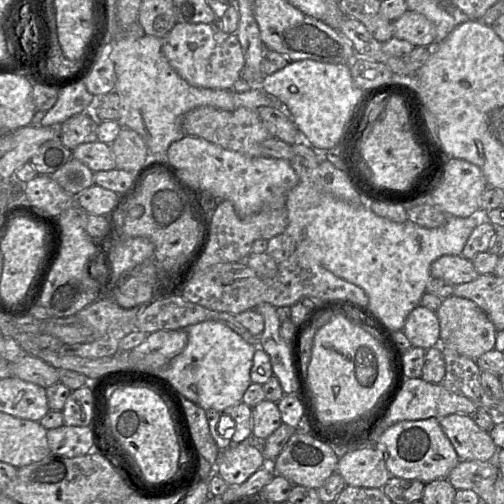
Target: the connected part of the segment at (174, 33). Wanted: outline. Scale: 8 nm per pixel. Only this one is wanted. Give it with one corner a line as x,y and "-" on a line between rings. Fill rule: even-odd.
218,20
210,24
176,23
173,29
161,39
162,52
170,66
190,85
207,89
231,90
234,83
241,76
245,60
242,47
236,35
222,31

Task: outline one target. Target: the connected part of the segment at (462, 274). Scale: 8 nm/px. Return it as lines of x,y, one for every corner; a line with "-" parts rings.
443,255
430,265
432,278
440,278
454,285
475,280
479,274
471,260
462,255

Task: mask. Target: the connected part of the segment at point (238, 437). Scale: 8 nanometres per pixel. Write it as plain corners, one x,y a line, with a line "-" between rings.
244,402
226,408
218,422
218,432
221,436
240,443
252,438
252,407

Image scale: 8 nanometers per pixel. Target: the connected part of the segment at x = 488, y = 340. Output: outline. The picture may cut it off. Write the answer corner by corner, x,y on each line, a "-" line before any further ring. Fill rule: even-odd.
451,295
443,299
436,314
440,324
440,346
453,346
459,354
474,360
495,348
497,330
472,300

